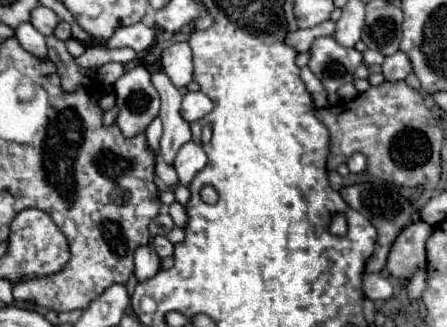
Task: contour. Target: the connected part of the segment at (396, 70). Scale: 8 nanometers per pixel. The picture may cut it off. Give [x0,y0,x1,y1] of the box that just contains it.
[382,52,412,82]

